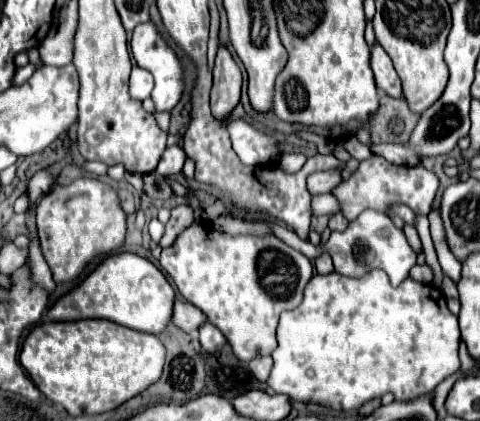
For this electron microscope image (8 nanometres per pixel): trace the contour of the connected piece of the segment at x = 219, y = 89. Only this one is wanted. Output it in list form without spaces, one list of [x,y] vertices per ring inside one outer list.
[[[218,45],[212,75],[214,75],[214,85],[210,93],[210,107],[214,111],[214,117],[222,119],[228,117],[232,109],[238,105],[240,87],[242,87],[242,73],[224,45]]]

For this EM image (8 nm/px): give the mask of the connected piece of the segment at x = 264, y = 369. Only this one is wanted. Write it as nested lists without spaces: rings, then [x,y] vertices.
[[[254,357],[250,361],[250,371],[258,381],[266,381],[266,377],[270,375],[272,369],[272,359],[270,357]]]

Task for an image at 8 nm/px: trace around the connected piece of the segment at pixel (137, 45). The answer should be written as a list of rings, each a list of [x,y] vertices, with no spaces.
[[[152,21],[148,23],[142,23],[140,27],[134,29],[132,33],[132,41],[130,41],[130,47],[132,47],[132,57],[136,61],[138,67],[146,69],[152,73],[154,77],[154,89],[152,89],[152,101],[154,101],[154,107],[156,111],[170,111],[178,101],[180,101],[180,95],[184,91],[184,83],[182,83],[182,67],[180,67],[180,61],[176,59],[174,51],[166,47],[166,43],[160,39],[160,35],[156,33]]]

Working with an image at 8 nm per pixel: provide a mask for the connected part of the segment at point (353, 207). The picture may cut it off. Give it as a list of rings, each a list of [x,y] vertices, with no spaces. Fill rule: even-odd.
[[[372,155],[370,159],[360,163],[358,171],[348,181],[344,181],[342,185],[338,185],[338,189],[334,189],[334,195],[340,201],[342,215],[348,221],[354,221],[364,209],[376,209],[376,211],[392,217],[390,207],[396,203],[408,205],[416,215],[426,215],[432,207],[438,187],[440,187],[440,181],[434,171],[428,171],[424,167],[394,165],[394,163],[388,163],[380,155]]]

